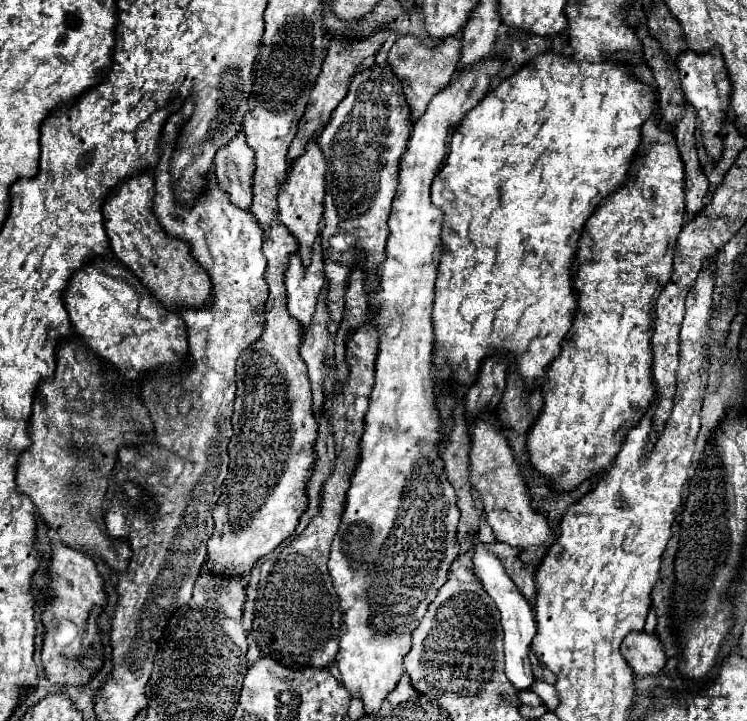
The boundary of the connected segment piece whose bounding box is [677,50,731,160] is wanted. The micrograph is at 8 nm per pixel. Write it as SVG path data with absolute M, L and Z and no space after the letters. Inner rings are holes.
M685 50L677 58L677 68L679 68L679 78L681 78L681 88L685 92L687 102L697 110L701 122L703 122L703 142L713 160L719 158L723 142L717 138L721 130L721 120L725 118L729 110L729 96L731 96L731 80L723 62L723 56L719 50L709 50L709 52L693 52Z

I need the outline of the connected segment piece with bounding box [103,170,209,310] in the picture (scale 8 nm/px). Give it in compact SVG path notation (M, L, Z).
M149 170L133 174L129 180L123 180L105 200L103 204L103 224L111 242L111 250L115 258L125 264L129 270L137 274L137 278L157 296L159 302L163 302L167 308L175 310L179 304L181 306L201 306L205 298L209 298L209 274L205 274L205 268L199 266L193 256L189 254L189 246L181 240L169 238L161 224L157 222L153 214L153 196L155 196L155 180Z

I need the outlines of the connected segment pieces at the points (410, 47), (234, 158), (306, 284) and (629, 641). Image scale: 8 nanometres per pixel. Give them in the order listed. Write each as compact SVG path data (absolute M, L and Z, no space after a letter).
M405 34L405 36L397 38L397 42L393 44L393 48L389 52L387 62L403 84L403 92L413 110L413 114L411 114L413 120L417 120L425 112L433 94L437 94L439 90L443 90L449 84L449 80L453 78L453 74L457 70L459 58L461 58L461 38L457 38L457 36L447 36L447 38L439 40L435 46L427 46L425 42L421 42L421 38L413 36L413 34Z
M239 130L229 144L215 154L215 176L221 188L229 192L231 202L241 208L251 206L251 178L253 178L253 150L245 142L245 132Z
M321 238L313 244L313 258L305 266L299 258L299 252L289 256L289 266L285 270L285 288L287 288L287 308L289 312L307 326L313 312L315 302L325 286L325 272L323 272L323 248Z
M645 632L629 634L621 644L621 654L637 678L655 676L665 666L665 654L659 640Z

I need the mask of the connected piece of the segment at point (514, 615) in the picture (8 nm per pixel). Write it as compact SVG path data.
M473 532L469 536L473 542L473 572L479 578L479 582L483 584L485 592L493 598L493 602L497 604L499 614L501 614L501 626L505 632L505 674L519 690L527 690L535 682L535 676L531 672L531 662L527 656L529 644L537 634L535 612L529 606L529 602L525 600L525 596L519 592L515 582L509 578L509 574L505 572L503 562L495 554L491 554L483 542L479 542L477 532Z

